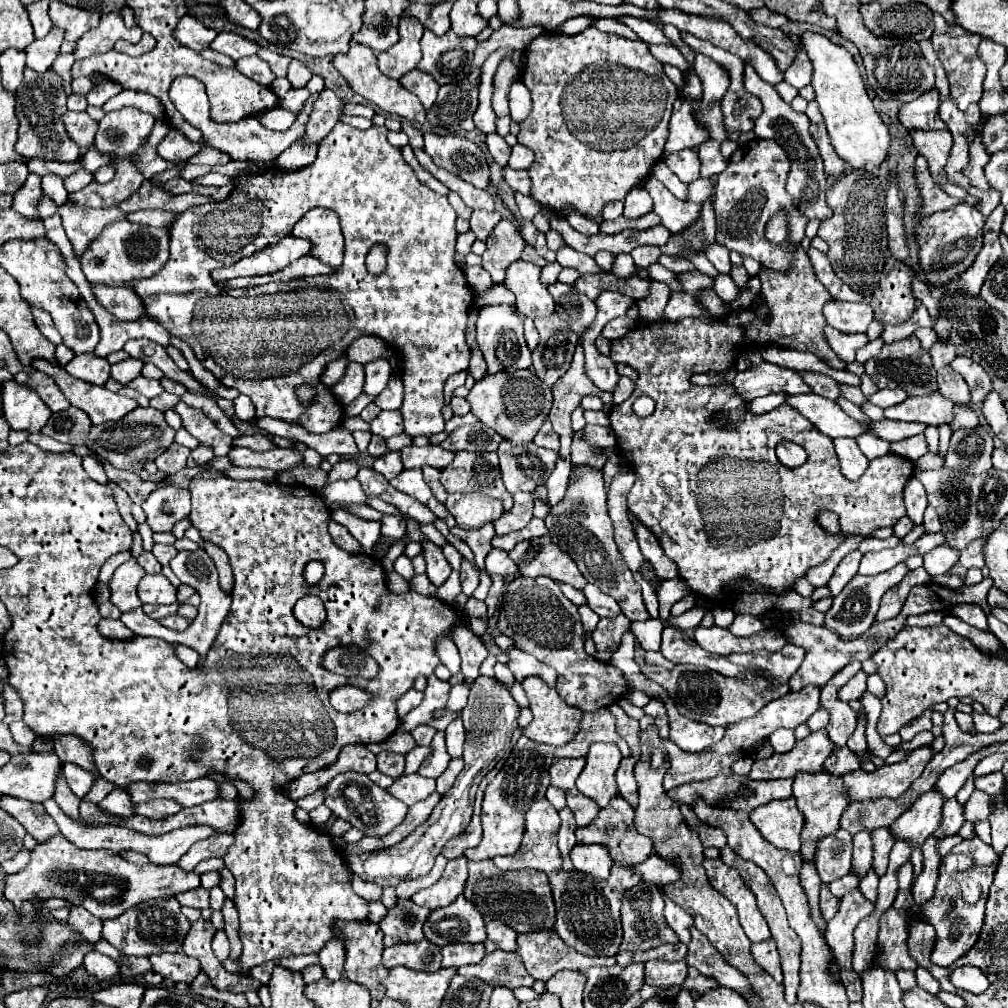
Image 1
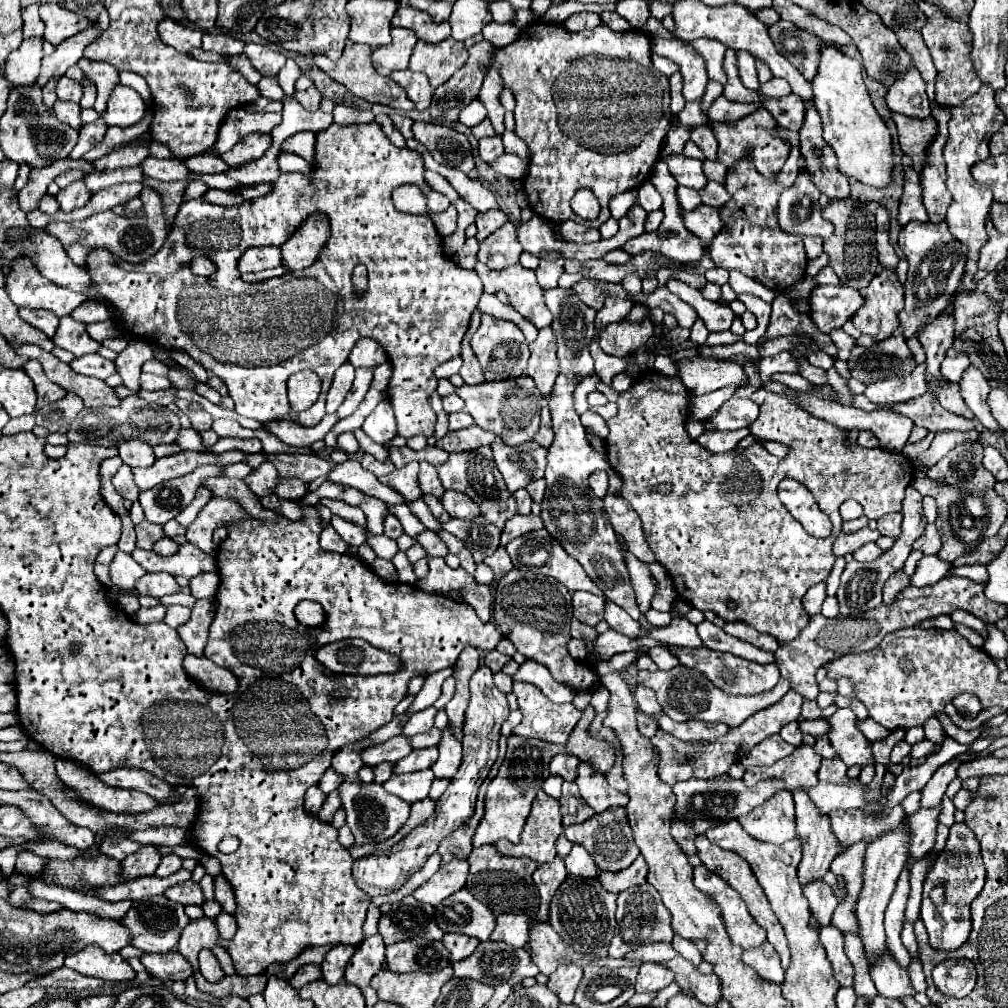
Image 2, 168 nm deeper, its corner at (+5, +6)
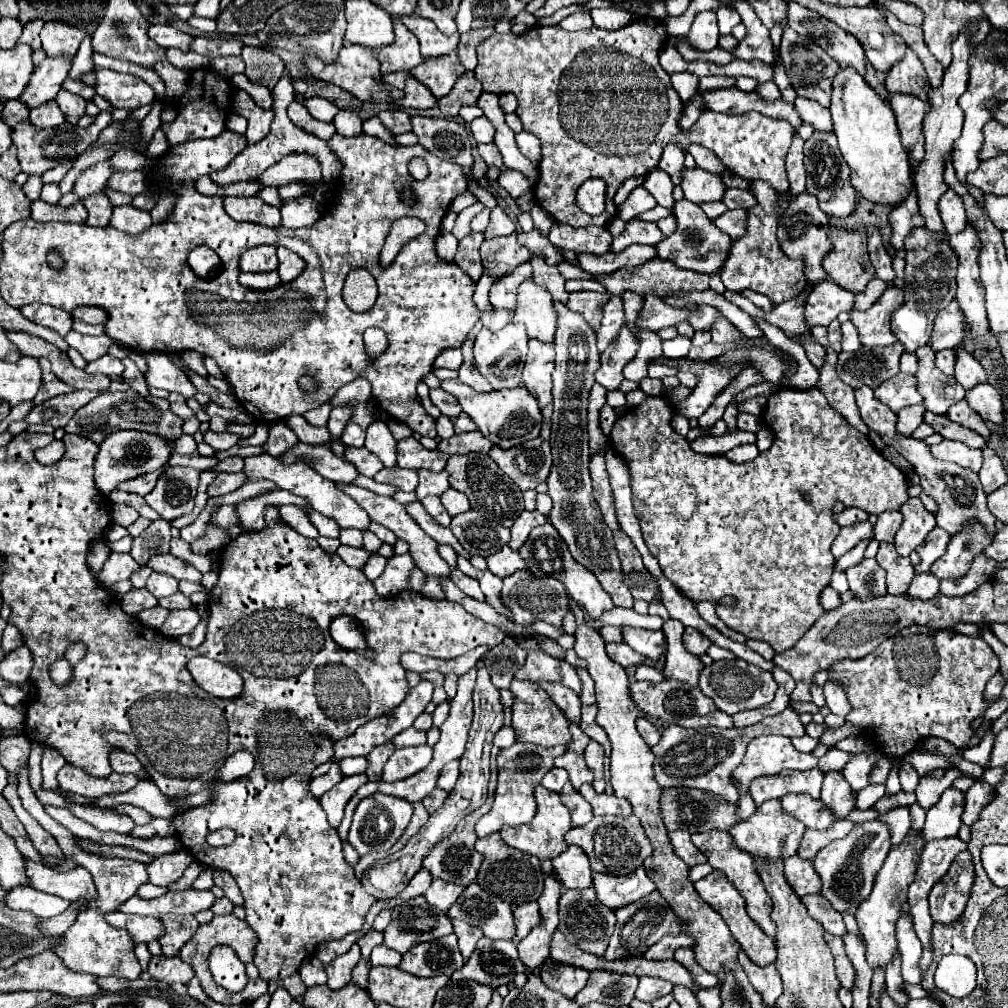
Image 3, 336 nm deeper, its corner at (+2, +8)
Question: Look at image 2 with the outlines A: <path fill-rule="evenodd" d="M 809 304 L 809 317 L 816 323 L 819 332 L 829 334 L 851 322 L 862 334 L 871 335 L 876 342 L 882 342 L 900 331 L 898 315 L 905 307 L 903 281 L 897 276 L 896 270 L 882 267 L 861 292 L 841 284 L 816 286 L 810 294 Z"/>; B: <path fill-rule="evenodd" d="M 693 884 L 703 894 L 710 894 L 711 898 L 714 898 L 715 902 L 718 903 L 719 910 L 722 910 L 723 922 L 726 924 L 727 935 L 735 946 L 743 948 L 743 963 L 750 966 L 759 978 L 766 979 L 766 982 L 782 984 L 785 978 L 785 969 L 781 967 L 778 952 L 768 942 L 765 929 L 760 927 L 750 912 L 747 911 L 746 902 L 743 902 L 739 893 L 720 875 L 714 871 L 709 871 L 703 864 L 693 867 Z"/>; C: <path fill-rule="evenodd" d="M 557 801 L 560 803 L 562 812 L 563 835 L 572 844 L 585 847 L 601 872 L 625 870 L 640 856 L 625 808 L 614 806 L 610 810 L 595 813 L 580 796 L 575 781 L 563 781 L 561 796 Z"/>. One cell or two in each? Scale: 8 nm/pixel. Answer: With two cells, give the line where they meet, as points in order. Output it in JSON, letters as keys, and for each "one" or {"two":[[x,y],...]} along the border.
{"A":{"two":[[861,292],[863,296],[862,304],[851,318],[851,321]]},"B":{"two":[[767,940],[760,945],[743,950]]},"C":{"two":[[595,814],[582,822],[577,822],[564,829]]}}

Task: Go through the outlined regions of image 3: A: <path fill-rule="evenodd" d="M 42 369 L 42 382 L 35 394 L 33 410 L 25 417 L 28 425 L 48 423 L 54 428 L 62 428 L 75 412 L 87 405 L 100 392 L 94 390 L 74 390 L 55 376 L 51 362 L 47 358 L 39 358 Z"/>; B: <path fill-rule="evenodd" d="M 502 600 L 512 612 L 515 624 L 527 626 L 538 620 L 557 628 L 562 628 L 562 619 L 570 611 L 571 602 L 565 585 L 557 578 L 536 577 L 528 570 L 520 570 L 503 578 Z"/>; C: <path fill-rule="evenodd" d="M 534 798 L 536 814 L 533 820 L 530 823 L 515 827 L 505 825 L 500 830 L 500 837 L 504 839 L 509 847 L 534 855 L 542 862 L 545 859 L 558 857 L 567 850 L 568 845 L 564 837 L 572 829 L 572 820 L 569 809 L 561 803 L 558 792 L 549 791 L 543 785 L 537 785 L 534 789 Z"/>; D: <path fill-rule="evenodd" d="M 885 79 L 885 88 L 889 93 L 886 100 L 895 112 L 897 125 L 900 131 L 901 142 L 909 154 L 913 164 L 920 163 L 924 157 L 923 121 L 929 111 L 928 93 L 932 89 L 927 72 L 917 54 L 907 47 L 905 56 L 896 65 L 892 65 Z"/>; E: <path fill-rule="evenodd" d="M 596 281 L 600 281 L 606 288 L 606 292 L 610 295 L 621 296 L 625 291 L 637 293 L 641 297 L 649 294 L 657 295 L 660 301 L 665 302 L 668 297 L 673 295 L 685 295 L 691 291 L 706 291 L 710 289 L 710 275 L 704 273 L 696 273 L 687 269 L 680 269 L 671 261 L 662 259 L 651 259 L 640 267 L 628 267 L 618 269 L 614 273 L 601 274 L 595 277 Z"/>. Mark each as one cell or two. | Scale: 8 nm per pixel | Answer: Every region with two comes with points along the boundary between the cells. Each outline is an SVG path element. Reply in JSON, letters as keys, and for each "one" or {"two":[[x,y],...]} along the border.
{"A":{"two":[[73,390],[53,396],[34,405]]},"B":"one","C":"one","D":{"two":[[889,94],[891,92],[905,92],[927,102]]},"E":"one"}

